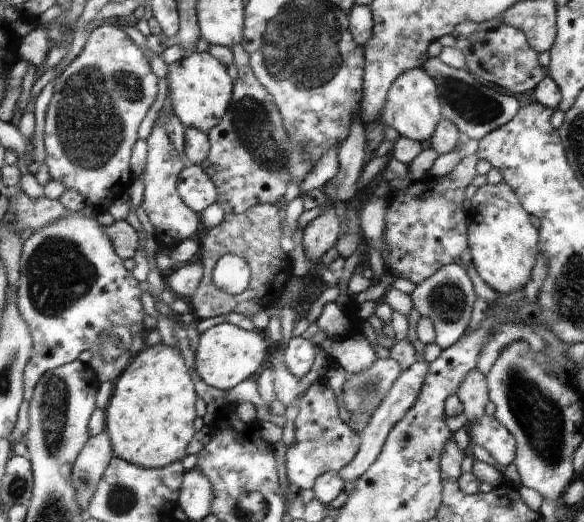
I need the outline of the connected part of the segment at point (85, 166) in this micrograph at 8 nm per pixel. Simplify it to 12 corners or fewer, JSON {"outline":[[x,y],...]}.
{"outline":[[105,24],[56,78],[46,164],[108,211],[158,78]]}

